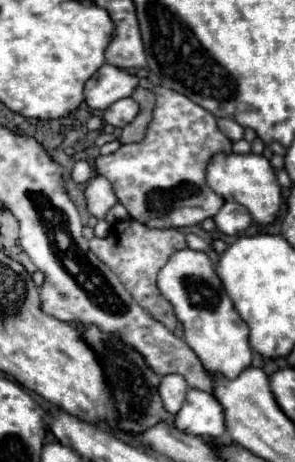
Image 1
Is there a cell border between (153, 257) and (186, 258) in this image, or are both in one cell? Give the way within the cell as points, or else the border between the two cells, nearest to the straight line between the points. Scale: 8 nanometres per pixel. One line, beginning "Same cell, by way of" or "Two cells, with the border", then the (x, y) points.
Two cells, with the border (178, 331), (180, 323), (174, 312), (173, 305), (159, 291), (157, 277), (159, 271), (166, 265), (166, 262), (169, 261), (173, 253), (188, 248)

